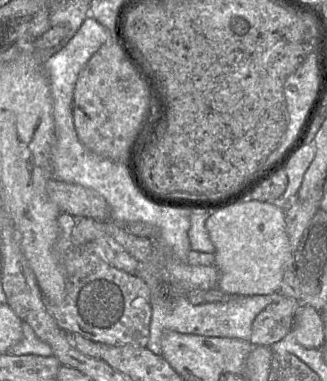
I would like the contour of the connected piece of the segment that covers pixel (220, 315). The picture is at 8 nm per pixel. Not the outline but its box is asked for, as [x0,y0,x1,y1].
[147,285,280,355]

